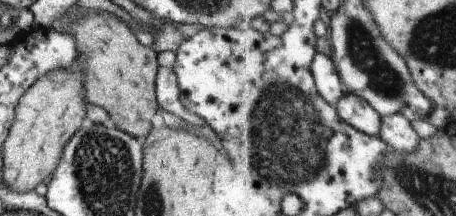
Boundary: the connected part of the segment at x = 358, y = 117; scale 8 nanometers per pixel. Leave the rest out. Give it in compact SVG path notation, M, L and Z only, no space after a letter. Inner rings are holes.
M347 92L336 106L338 107L339 116L353 128L372 137L381 136L382 116L368 100L357 96L357 94Z

